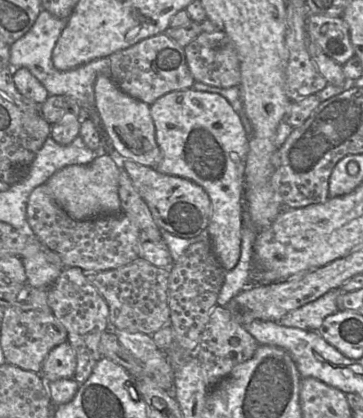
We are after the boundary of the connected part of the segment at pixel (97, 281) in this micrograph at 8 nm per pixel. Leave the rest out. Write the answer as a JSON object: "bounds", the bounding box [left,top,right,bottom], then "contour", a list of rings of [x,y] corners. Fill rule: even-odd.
{"bounds":[86,258,169,336],"contour":[[[142,258],[115,269],[86,273],[86,278],[106,301],[109,329],[140,332],[152,336],[169,325],[169,268],[160,268]]]}

